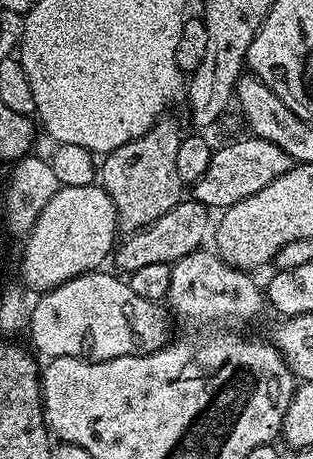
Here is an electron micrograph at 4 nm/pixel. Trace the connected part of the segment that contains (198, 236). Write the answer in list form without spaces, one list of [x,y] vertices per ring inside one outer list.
[[[183,201],[168,209],[164,217],[156,217],[148,226],[135,231],[129,236],[127,243],[119,242],[112,255],[112,263],[119,267],[122,273],[129,273],[136,269],[144,269],[144,265],[173,265],[180,261],[180,257],[188,257],[188,253],[199,250],[202,243],[207,242],[206,226],[210,223],[211,212],[202,203]]]

